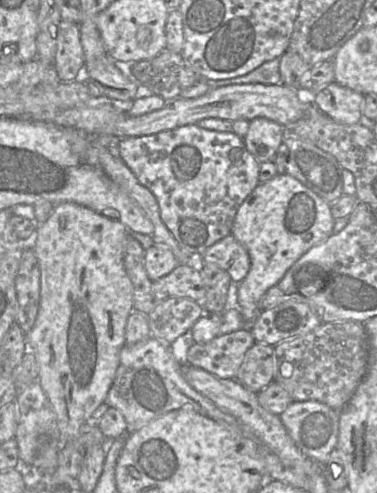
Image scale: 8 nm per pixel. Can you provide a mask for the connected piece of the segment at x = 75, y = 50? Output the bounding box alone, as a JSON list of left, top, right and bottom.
[54,20,85,82]

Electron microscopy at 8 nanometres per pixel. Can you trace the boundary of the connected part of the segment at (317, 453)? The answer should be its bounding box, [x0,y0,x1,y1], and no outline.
[279,400,340,464]

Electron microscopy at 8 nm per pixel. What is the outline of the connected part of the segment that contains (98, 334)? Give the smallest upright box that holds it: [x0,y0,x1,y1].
[26,202,134,443]

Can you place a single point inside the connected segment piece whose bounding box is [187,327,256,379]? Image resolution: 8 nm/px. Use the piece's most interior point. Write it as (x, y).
(222, 356)

